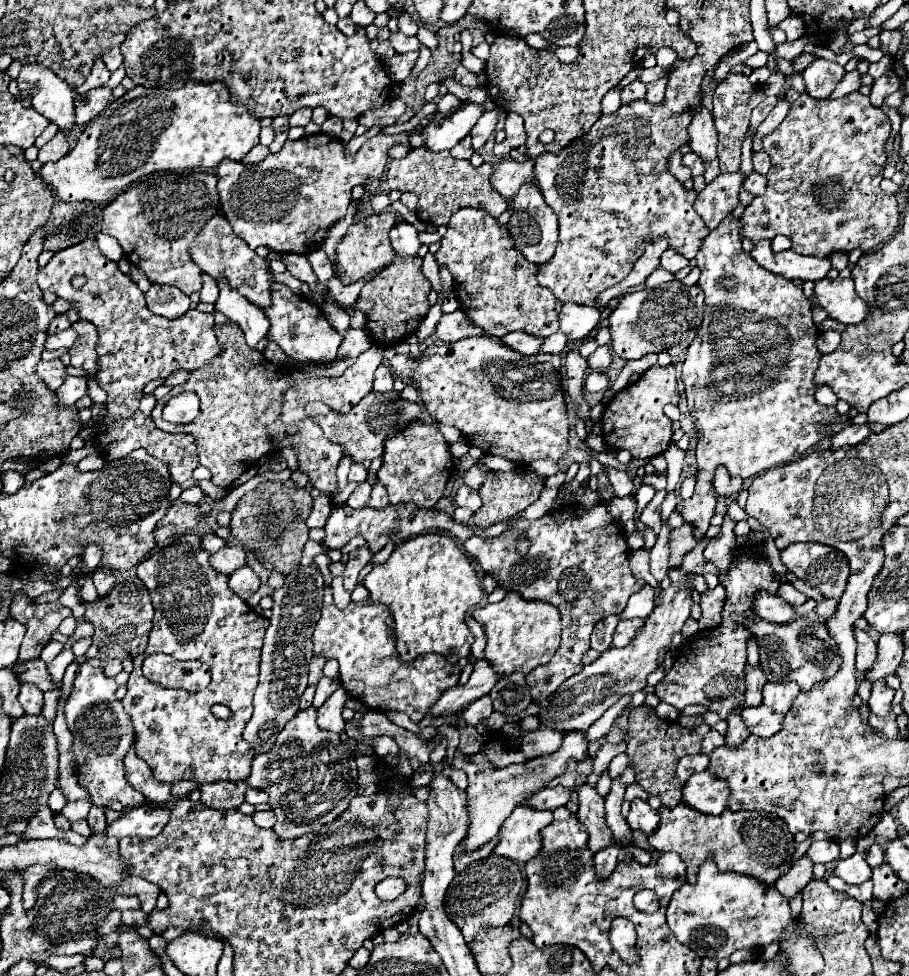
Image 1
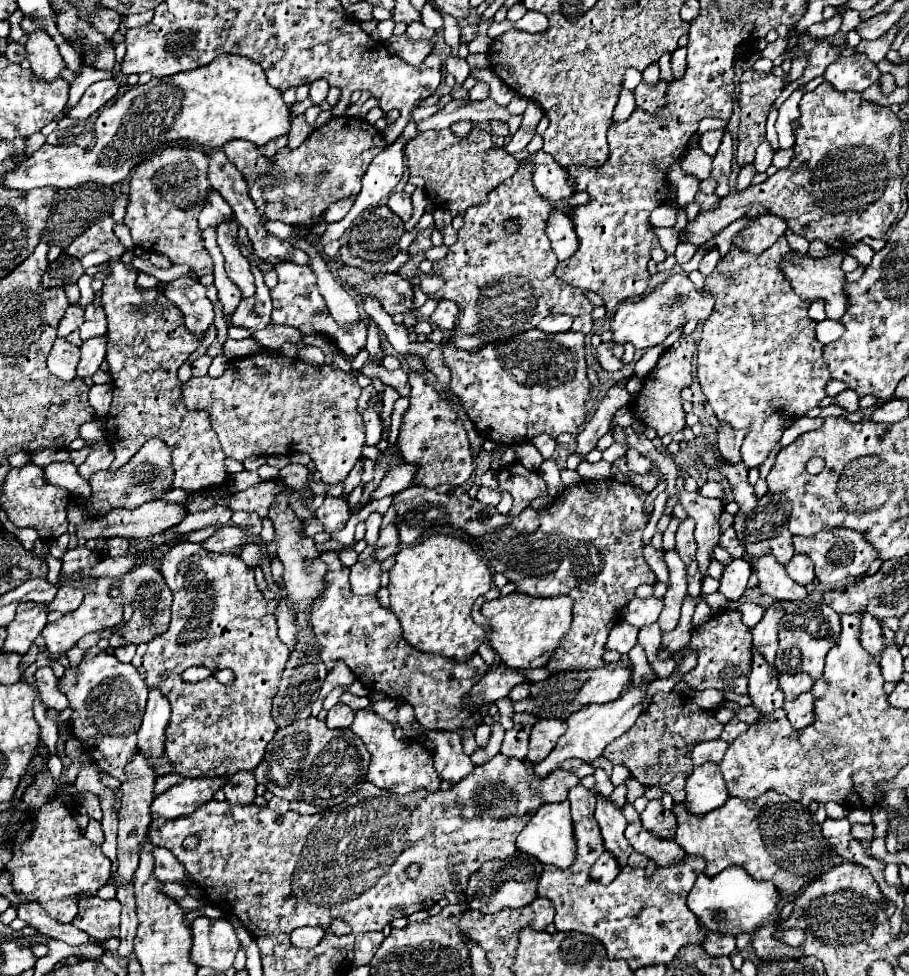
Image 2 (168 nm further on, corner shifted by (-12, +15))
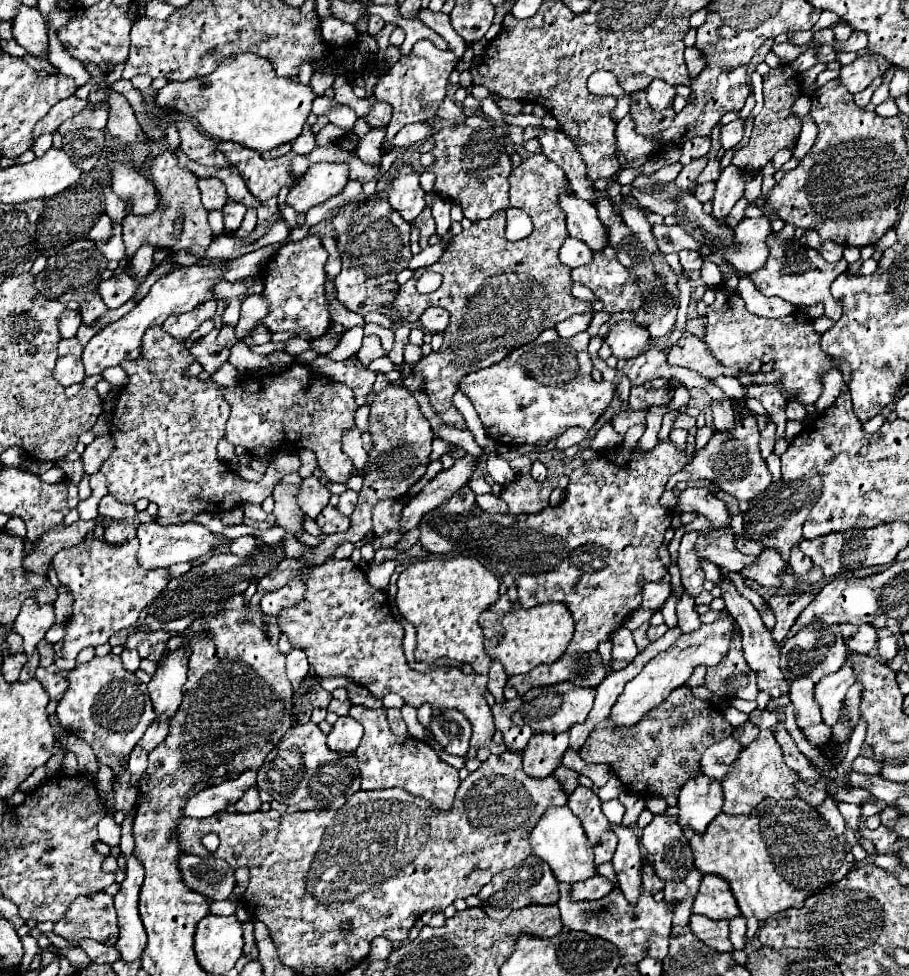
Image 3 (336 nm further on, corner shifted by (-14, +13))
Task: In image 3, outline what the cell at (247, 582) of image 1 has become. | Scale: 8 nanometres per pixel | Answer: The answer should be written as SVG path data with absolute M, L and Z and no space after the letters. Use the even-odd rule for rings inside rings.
M243 535L243 537L231 541L231 553L235 553L235 555L251 553L253 547L255 547L255 537L253 535Z

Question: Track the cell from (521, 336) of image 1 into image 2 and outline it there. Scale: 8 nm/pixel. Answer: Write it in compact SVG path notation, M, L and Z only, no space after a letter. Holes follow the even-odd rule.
M549 315L537 325L537 329L545 333L563 333L563 331L569 331L571 323L573 319L569 315Z

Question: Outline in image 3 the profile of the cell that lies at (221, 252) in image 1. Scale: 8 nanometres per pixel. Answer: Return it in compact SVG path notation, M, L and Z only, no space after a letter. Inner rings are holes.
M199 179L199 191L205 209L221 209L223 203L227 201L225 185L219 179Z

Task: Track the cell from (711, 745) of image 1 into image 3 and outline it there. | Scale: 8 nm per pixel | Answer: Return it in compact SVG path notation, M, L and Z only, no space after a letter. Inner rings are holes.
M747 721L747 723L743 723L741 727L733 729L733 737L735 737L743 747L747 747L749 743L753 743L753 741L757 739L757 735L759 735L759 727L753 725L751 721Z

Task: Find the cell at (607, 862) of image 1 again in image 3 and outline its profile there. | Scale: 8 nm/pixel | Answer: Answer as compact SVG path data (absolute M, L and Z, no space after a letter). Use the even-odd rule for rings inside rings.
M597 875L595 879L587 879L587 881L579 881L571 885L571 901L595 901L601 899L605 895L611 893L611 883Z

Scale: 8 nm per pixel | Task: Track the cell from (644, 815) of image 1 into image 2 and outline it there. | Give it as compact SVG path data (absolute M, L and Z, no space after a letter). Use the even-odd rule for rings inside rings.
M651 799L645 807L645 811L641 813L641 821L645 825L645 829L657 833L657 837L673 837L675 833L675 815L671 811L667 811L659 799Z

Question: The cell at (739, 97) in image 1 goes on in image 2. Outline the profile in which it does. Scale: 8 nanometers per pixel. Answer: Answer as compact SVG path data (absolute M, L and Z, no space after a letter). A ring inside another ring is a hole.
M745 69L739 77L739 93L737 103L741 109L741 125L739 125L739 141L737 141L737 163L747 165L755 159L757 145L765 139L765 121L767 113L783 89L783 79L775 77L773 73L757 73L753 69Z

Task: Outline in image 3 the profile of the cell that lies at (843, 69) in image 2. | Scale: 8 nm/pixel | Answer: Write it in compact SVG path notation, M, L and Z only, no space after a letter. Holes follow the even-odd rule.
M869 53L859 55L851 65L845 65L841 69L841 83L851 93L863 91L875 77L879 77L879 65L877 65L875 57Z

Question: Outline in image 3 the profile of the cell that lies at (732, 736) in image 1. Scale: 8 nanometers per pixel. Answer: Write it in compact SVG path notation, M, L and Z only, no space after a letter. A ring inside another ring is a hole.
M721 575L721 581L719 581L719 587L721 587L721 597L725 601L725 609L733 615L733 619L739 623L741 627L741 639L743 639L743 653L745 653L745 659L749 663L749 667L755 669L757 673L757 685L761 691L769 693L771 697L781 697L781 695L787 695L789 693L789 681L785 679L783 671L779 669L779 655L781 655L781 645L777 645L771 637L771 633L767 631L767 627L763 625L763 619L759 615L759 611L753 607L753 603L749 599L745 599L733 585L733 581L729 577L723 577Z

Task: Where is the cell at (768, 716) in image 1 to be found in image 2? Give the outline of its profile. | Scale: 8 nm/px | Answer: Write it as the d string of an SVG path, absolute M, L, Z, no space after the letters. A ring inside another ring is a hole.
M803 693L793 701L785 701L783 709L793 727L805 727L813 723L813 695Z

